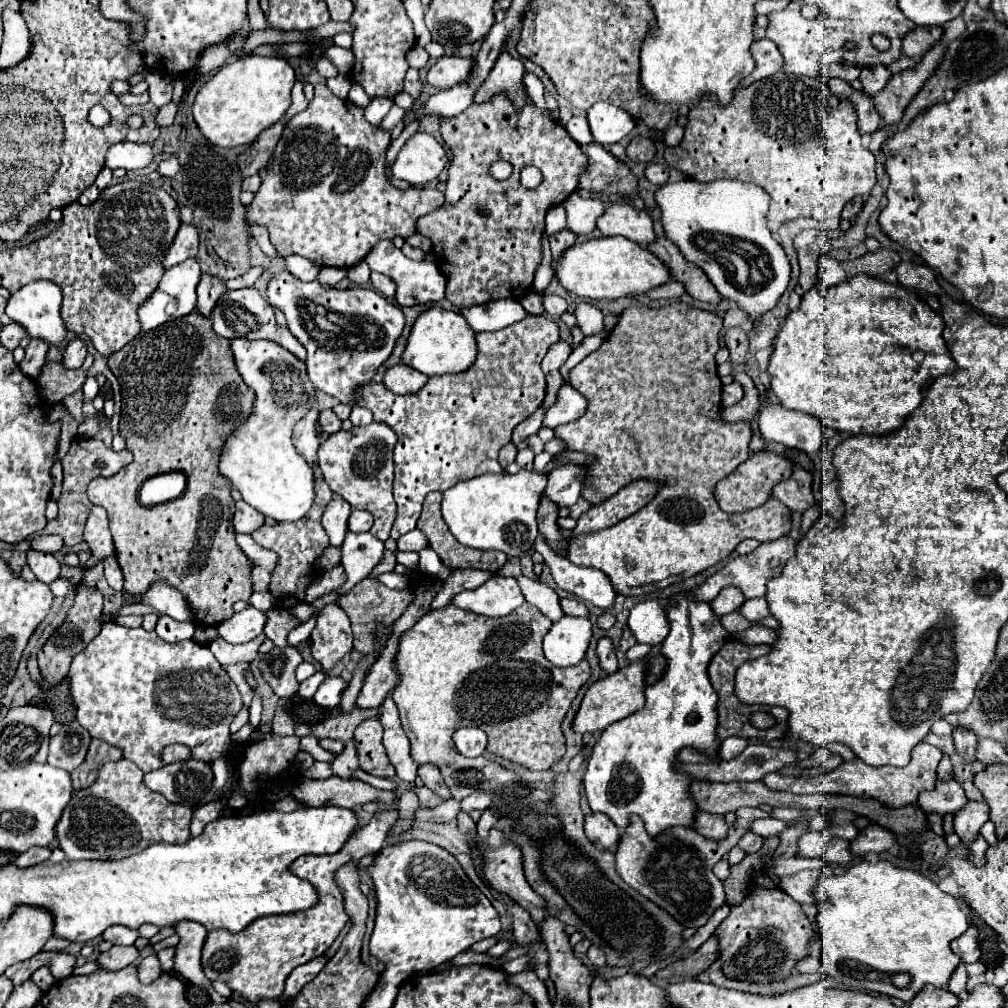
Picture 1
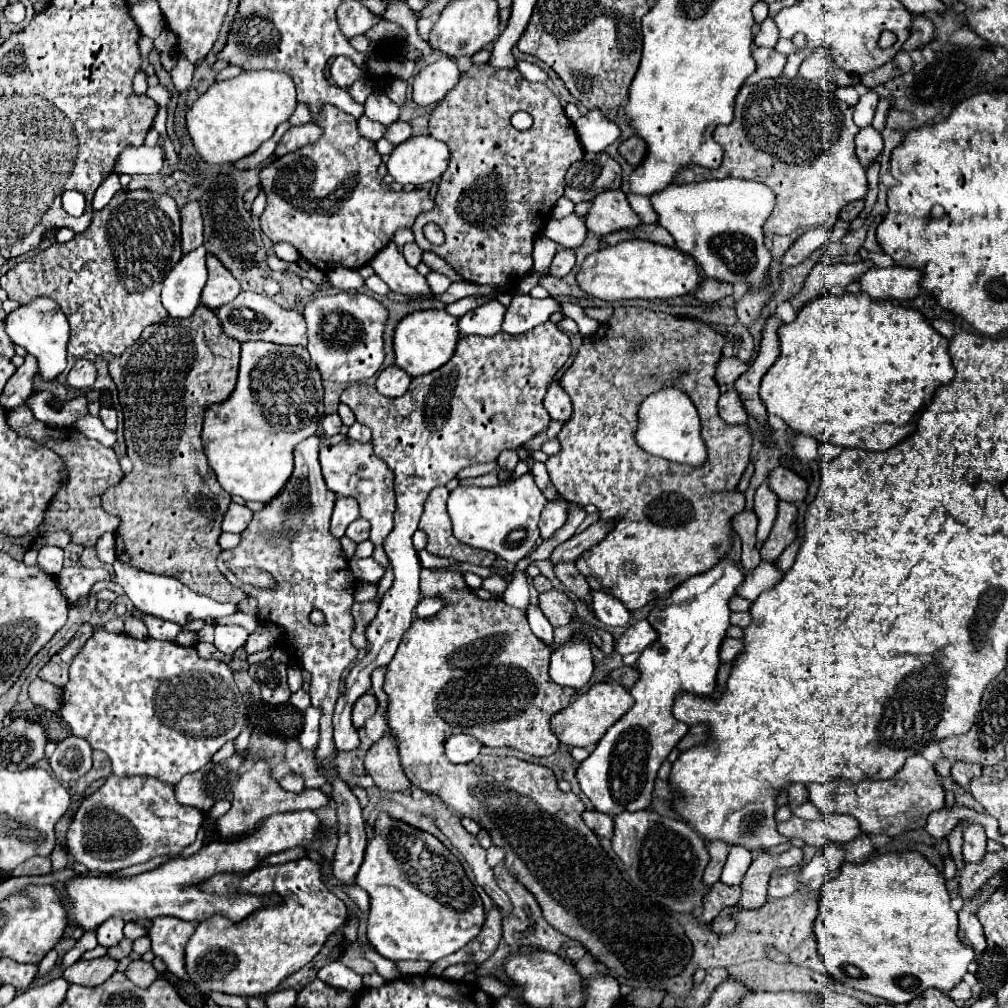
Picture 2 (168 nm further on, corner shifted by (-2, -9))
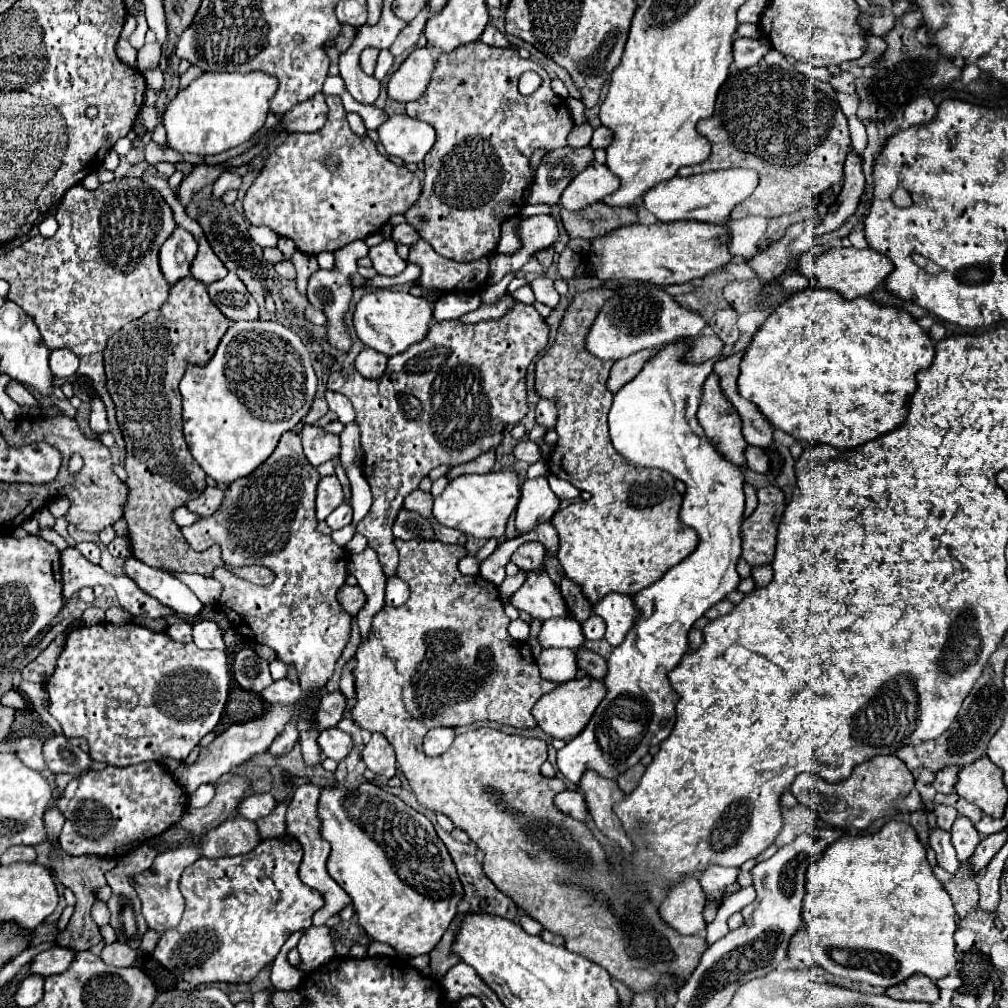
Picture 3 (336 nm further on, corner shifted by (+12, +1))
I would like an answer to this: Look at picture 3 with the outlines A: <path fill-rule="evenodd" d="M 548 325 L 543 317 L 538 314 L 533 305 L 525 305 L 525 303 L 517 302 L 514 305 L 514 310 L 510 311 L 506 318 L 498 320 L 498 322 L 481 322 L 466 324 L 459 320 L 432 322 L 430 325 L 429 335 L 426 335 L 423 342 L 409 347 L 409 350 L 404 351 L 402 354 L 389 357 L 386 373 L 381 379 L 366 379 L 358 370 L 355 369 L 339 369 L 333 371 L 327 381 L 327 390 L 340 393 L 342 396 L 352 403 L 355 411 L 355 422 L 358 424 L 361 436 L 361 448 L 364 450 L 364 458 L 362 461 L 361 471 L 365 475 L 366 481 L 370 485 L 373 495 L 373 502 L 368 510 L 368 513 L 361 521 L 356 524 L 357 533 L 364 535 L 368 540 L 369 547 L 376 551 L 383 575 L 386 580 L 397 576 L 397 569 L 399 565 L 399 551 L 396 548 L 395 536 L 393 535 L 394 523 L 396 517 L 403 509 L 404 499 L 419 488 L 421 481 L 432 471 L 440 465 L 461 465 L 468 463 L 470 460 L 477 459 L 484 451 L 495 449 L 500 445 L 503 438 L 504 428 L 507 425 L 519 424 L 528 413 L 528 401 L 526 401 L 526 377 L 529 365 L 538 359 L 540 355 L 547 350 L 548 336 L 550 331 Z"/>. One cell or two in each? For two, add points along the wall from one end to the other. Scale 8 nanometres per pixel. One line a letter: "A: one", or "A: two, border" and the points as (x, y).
A: one

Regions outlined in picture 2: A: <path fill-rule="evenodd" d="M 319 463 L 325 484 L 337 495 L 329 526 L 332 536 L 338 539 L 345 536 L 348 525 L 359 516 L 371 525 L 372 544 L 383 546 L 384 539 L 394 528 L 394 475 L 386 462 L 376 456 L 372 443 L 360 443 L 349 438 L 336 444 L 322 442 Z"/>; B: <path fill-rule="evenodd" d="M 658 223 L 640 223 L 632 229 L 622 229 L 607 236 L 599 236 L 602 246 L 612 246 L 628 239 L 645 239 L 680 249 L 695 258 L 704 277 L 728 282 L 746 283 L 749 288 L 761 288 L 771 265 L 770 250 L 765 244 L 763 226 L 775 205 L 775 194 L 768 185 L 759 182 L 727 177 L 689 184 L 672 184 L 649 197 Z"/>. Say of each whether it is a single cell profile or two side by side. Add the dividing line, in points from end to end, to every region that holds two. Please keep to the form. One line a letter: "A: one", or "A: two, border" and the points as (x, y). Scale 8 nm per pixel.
A: two, border (337, 496), (351, 496), (356, 501), (359, 515)
B: two, border (657, 223), (667, 231), (675, 245)

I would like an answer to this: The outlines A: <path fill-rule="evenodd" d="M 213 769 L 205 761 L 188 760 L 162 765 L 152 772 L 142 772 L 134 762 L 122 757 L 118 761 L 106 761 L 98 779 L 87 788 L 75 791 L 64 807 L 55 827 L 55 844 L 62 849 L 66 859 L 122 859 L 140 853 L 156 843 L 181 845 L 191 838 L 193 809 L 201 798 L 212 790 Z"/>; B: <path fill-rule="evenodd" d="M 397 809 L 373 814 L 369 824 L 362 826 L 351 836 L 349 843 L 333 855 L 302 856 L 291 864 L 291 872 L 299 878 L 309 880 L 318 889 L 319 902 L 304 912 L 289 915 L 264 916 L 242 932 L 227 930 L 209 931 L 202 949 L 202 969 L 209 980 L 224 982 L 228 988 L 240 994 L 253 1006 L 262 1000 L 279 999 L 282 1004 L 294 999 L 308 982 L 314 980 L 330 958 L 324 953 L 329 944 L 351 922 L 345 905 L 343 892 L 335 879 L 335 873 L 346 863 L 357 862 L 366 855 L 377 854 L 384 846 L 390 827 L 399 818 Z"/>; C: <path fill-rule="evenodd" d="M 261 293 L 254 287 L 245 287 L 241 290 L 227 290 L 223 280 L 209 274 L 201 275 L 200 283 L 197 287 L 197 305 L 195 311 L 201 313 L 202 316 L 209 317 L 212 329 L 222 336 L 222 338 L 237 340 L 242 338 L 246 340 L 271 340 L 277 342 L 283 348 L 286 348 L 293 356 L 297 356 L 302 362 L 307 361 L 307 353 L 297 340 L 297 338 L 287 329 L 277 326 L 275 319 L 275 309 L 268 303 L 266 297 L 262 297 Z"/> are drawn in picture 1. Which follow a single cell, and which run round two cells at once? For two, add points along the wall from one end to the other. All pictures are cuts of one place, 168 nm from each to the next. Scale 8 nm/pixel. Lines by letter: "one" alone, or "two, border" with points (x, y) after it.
A: two, border (145, 773), (142, 780), (150, 789), (173, 803), (193, 808)
B: two, border (323, 955), (314, 957), (296, 967), (286, 977), (285, 986), (279, 998)
C: two, border (227, 290), (216, 300), (209, 313), (209, 317)

